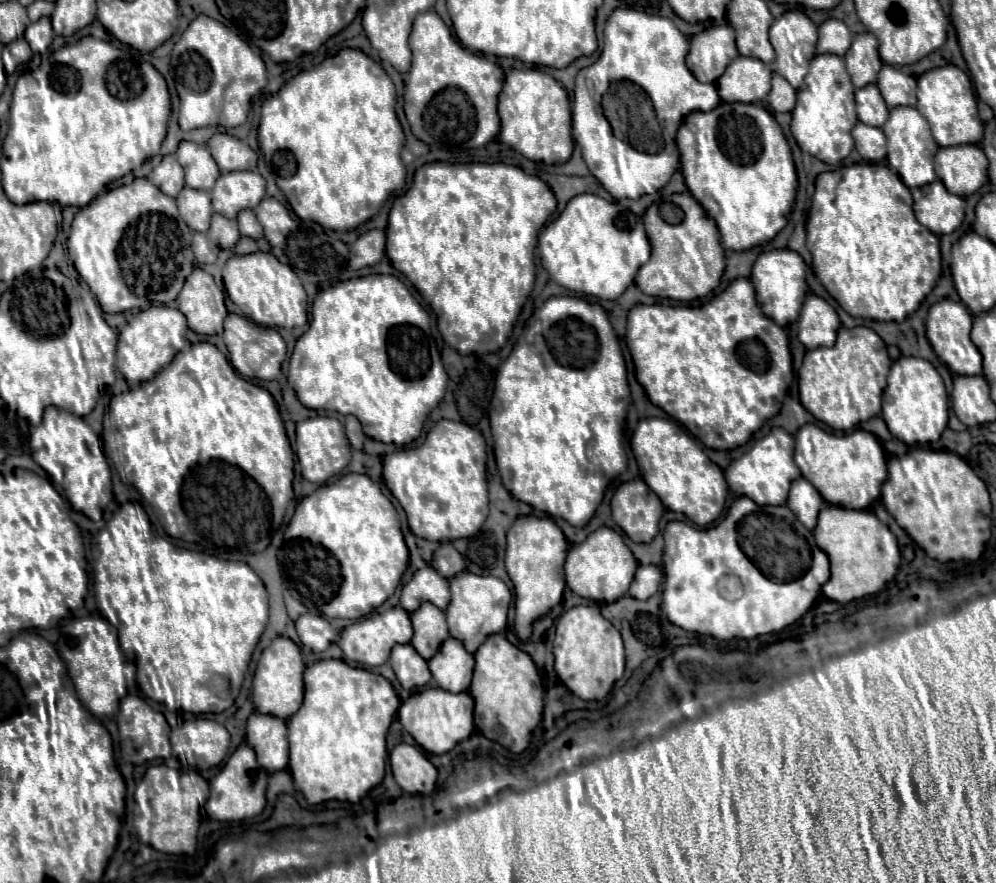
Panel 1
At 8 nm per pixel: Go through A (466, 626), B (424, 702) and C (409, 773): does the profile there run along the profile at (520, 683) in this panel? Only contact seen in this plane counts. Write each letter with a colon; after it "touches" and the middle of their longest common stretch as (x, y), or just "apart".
A: touches (485, 639)
B: touches (473, 709)
C: apart

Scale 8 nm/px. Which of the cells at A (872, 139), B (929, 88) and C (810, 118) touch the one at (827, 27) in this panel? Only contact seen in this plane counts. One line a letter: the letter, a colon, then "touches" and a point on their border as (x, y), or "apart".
A: apart
B: apart
C: touches (830, 53)

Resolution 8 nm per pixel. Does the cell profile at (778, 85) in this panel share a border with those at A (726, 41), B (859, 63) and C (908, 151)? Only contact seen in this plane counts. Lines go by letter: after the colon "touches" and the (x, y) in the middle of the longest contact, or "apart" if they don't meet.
A: apart
B: apart
C: apart

